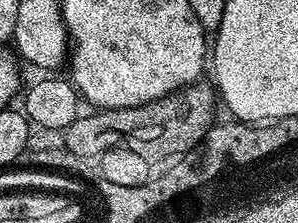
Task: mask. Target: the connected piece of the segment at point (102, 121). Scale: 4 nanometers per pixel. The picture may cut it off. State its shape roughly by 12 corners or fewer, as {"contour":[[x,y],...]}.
{"contour":[[212,85],[82,114],[63,146],[137,160],[196,146],[215,122]]}

